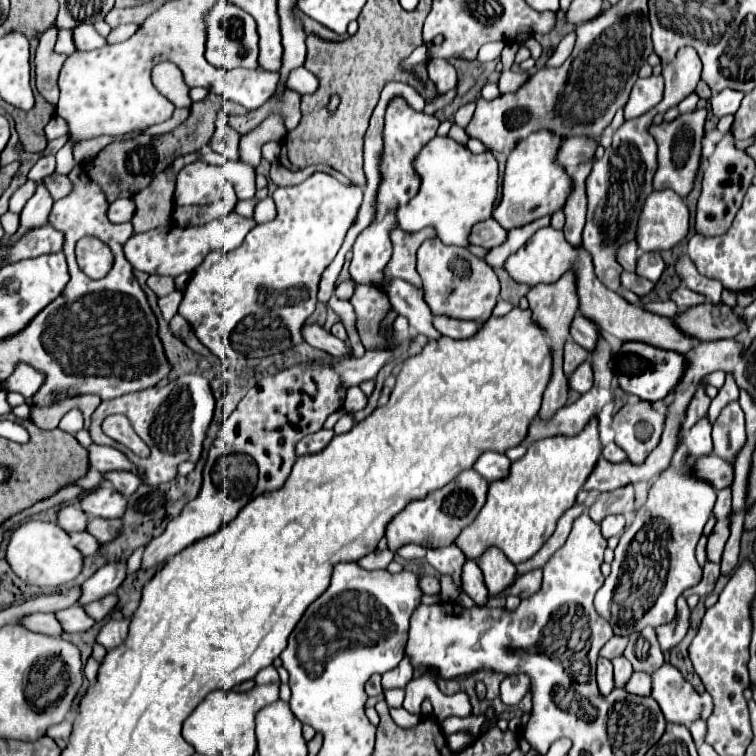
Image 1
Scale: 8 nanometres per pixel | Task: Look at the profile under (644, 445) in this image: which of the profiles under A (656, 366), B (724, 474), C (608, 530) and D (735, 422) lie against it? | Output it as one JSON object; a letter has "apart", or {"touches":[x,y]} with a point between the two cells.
{"A":{"touches":[644,400]},"B":"apart","C":"apart","D":"apart"}

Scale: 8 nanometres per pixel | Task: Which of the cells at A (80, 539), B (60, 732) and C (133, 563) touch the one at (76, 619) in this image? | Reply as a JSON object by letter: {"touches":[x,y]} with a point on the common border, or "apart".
{"A":"apart","B":"apart","C":"apart"}

